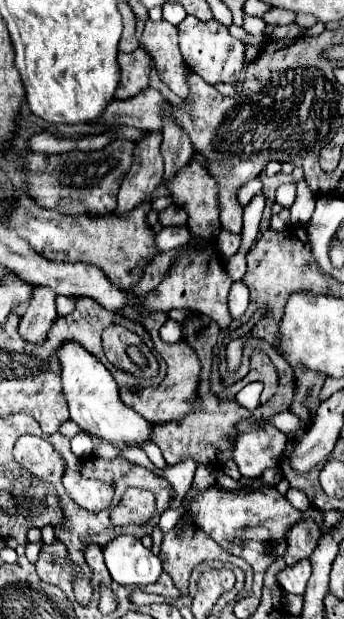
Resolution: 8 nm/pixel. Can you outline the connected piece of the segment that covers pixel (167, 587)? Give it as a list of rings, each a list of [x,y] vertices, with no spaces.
[[[162,573],[156,583],[152,583],[152,585],[142,585],[142,587],[138,587],[138,589],[146,591],[146,593],[156,593],[156,595],[162,595],[162,597],[172,597],[172,599],[180,597],[180,591],[174,587],[174,583],[172,583],[172,579],[170,579],[168,573]]]

